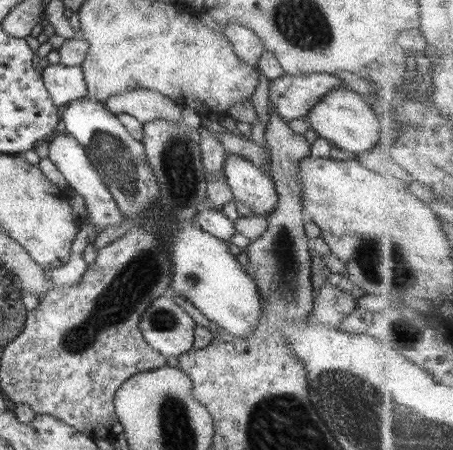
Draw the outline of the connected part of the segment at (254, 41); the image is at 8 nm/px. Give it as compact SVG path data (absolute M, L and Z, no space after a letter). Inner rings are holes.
M235 23L224 25L222 33L223 37L232 45L235 55L248 66L256 67L263 44L257 39L255 33Z

